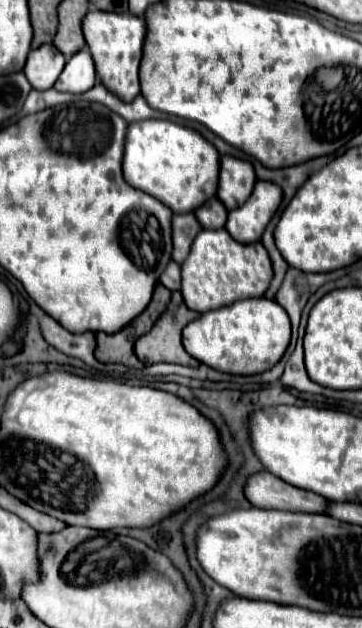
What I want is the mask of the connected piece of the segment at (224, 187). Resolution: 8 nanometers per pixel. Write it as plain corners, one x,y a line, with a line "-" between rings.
221,156
217,198
225,204
225,208
233,210
235,206
241,206
249,198
255,180
257,178
251,162
235,156

